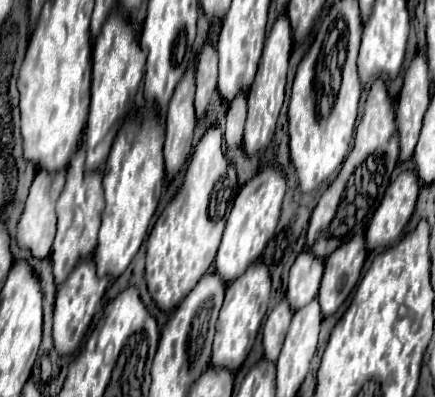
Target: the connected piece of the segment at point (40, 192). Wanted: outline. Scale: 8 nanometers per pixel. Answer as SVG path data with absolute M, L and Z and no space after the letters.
M40 169L32 181L32 187L30 187L30 193L26 199L26 207L24 207L20 223L18 223L18 245L30 249L32 255L38 259L44 259L50 255L50 247L52 247L54 233L56 233L54 205L56 205L56 199L60 195L62 187L64 187L64 171L48 173L44 169Z

